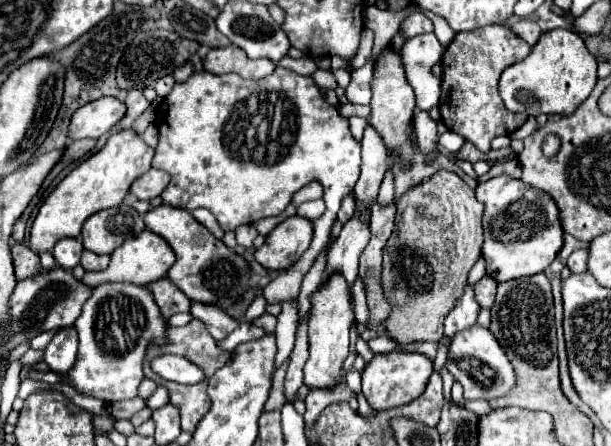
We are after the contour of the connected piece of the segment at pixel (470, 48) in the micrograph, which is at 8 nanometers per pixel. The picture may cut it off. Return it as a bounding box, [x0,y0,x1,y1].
[440,26,530,148]

